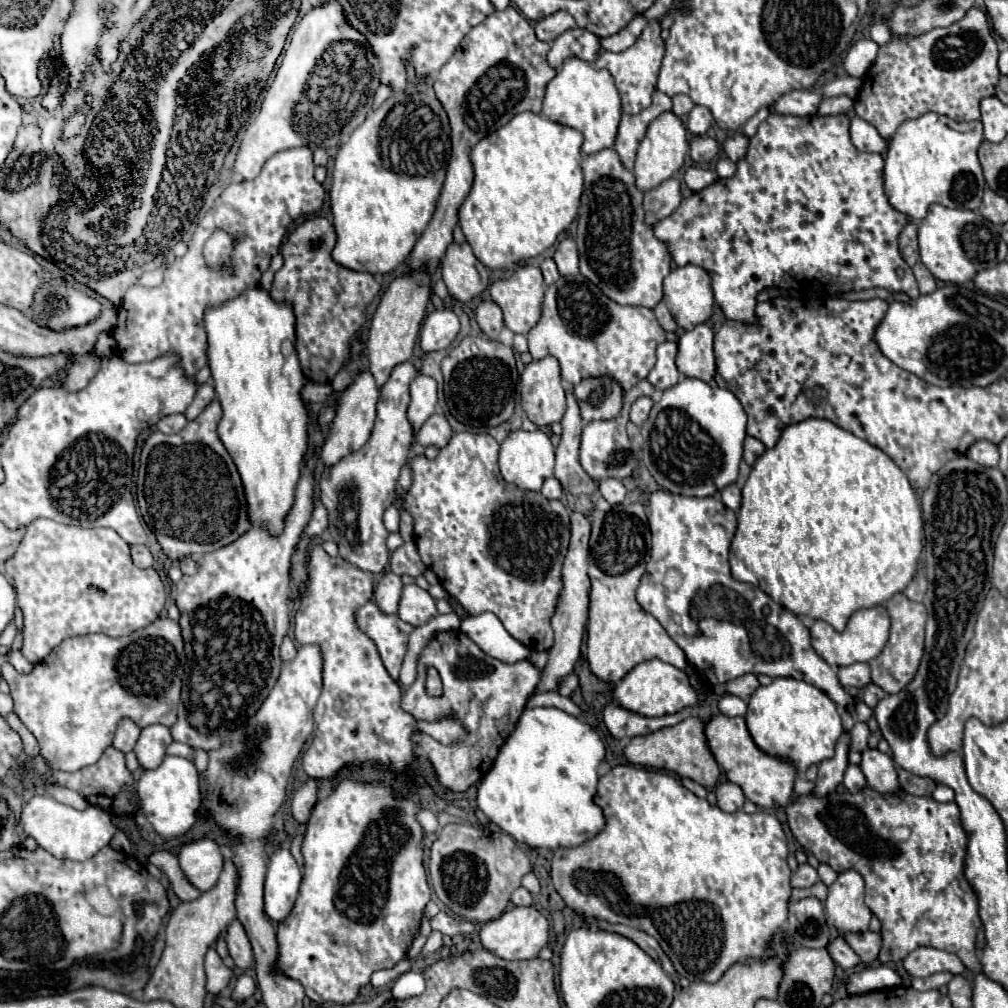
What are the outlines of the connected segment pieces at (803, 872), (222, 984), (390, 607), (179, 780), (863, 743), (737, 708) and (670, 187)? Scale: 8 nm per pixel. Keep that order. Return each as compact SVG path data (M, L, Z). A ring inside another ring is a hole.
M799 865L797 871L791 877L791 885L793 887L811 887L817 881L819 881L819 875L811 865Z
M211 947L207 951L205 973L207 973L207 991L213 993L213 995L217 995L223 989L227 989L227 985L229 985L229 981L233 977L233 971L221 961L221 957L215 951L215 947Z
M387 571L383 575L383 579L375 585L373 601L379 605L379 609L383 613L397 613L399 599L401 599L401 589L403 589L401 577L391 573L391 571Z
M165 755L163 763L157 769L143 771L137 781L137 793L141 803L141 813L153 825L161 837L179 837L185 835L197 821L197 809L201 803L199 791L199 773L189 759Z
M857 721L855 727L849 733L851 733L851 749L865 751L867 749L867 739L869 739L869 727L867 727L867 723Z
M725 695L719 701L719 711L727 717L737 717L737 715L745 715L747 711L747 703L735 695Z
M667 179L661 183L661 187L655 187L653 191L645 191L645 221L647 225L655 225L661 219L669 217L681 203L681 183L679 179Z

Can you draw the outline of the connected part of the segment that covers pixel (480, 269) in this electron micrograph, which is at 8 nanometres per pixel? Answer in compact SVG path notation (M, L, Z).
M467 241L451 243L447 247L447 255L441 261L441 273L449 295L463 303L481 295L481 291L489 285L489 269L473 255Z

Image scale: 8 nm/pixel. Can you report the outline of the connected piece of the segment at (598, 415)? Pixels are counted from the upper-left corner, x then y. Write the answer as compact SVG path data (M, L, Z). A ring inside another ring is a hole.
M611 377L583 379L579 385L575 385L573 395L581 409L583 423L613 419L623 407L623 389Z

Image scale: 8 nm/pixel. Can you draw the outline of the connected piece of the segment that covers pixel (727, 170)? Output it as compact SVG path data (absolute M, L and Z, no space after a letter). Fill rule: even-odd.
M727 157L719 159L719 163L717 163L717 173L719 173L721 179L733 177L733 175L735 175L735 163L733 163L731 159L727 159Z

